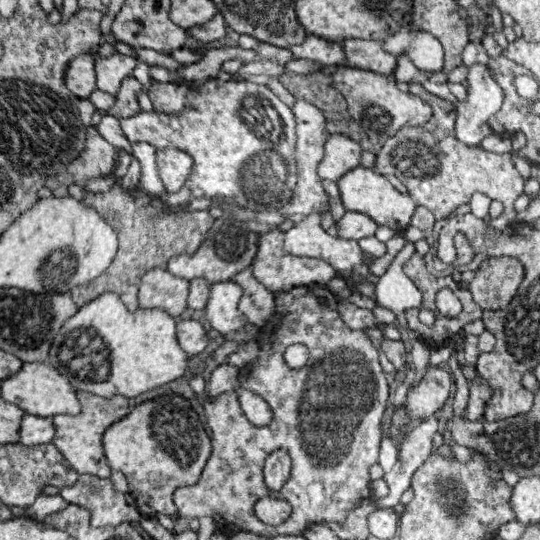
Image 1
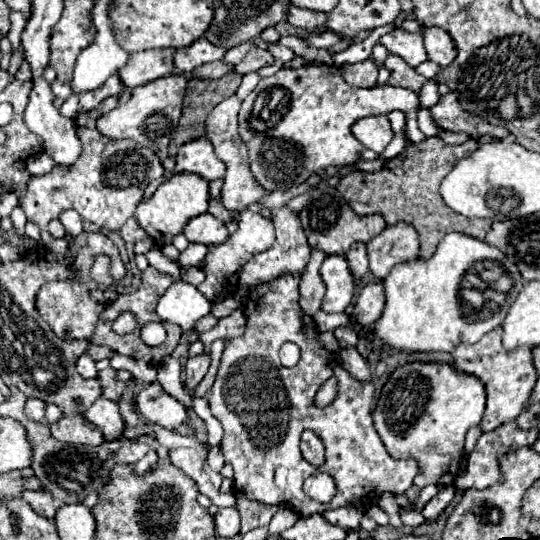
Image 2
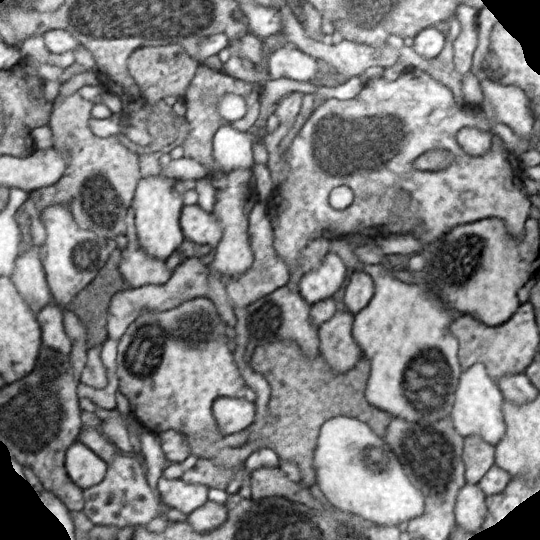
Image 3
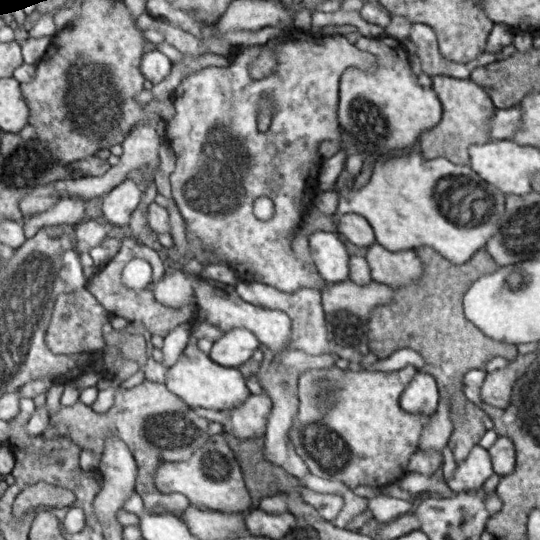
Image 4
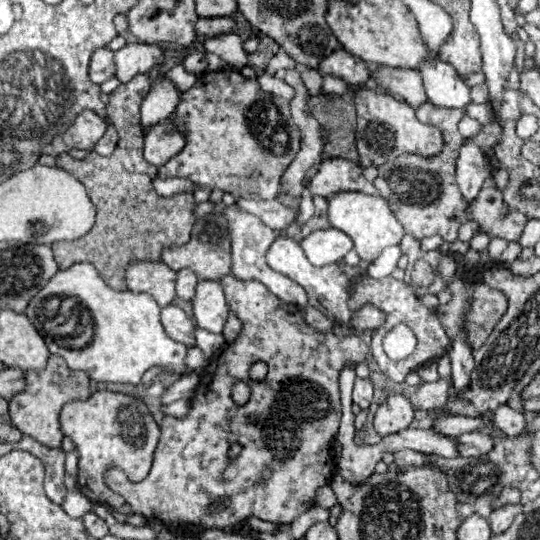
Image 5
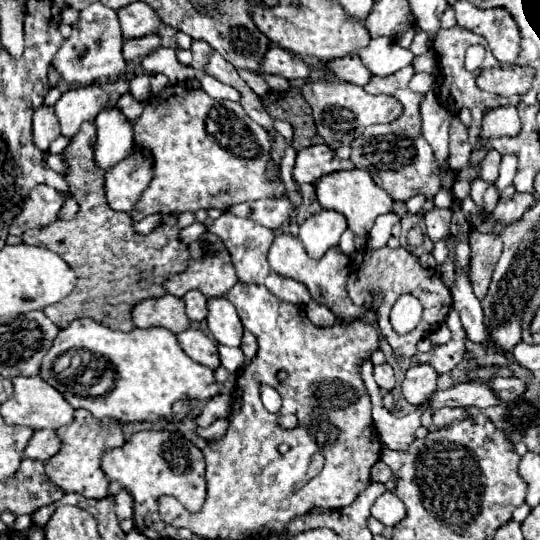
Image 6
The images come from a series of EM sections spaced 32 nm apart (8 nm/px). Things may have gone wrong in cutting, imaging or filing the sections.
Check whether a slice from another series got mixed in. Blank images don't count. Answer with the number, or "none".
none

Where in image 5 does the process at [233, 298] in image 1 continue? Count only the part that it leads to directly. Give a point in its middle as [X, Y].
[210, 308]

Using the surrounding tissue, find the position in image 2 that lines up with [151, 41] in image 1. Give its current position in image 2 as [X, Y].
[360, 21]

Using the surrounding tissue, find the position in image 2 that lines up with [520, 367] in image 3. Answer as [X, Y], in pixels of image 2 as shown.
[531, 378]

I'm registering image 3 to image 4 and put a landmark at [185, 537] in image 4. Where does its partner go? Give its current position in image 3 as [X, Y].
[8, 255]

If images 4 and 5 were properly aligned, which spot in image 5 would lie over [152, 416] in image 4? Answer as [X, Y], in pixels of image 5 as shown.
[424, 203]

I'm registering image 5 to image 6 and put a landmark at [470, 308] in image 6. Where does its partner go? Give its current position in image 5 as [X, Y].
[464, 356]

